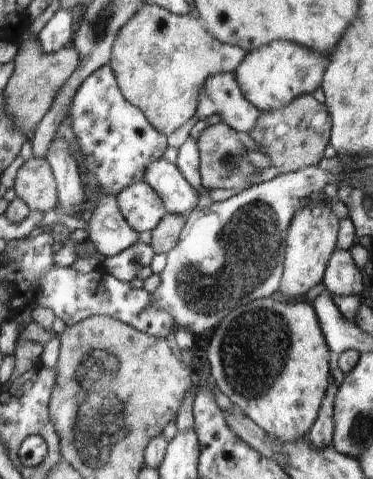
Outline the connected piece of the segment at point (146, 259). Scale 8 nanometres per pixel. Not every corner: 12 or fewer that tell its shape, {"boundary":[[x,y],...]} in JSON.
{"boundary":[[151,233],[100,265],[120,282],[129,283],[155,252]]}

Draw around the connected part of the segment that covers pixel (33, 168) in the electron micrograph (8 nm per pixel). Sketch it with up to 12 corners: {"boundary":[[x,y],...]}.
{"boundary":[[29,158],[13,188],[30,211],[59,202],[48,161]]}

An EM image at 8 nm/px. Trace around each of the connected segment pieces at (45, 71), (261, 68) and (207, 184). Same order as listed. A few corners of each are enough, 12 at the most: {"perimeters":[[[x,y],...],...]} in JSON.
{"perimeters":[[[20,41],[5,110],[30,136],[80,62],[72,44]],[[295,42],[250,51],[234,75],[260,112],[321,87],[330,56]],[[224,121],[197,140],[201,186],[252,185],[248,149]]]}

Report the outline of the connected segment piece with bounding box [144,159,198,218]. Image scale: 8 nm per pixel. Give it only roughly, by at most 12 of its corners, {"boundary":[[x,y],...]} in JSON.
{"boundary":[[166,159],[144,180],[168,213],[187,218],[198,194]]}

